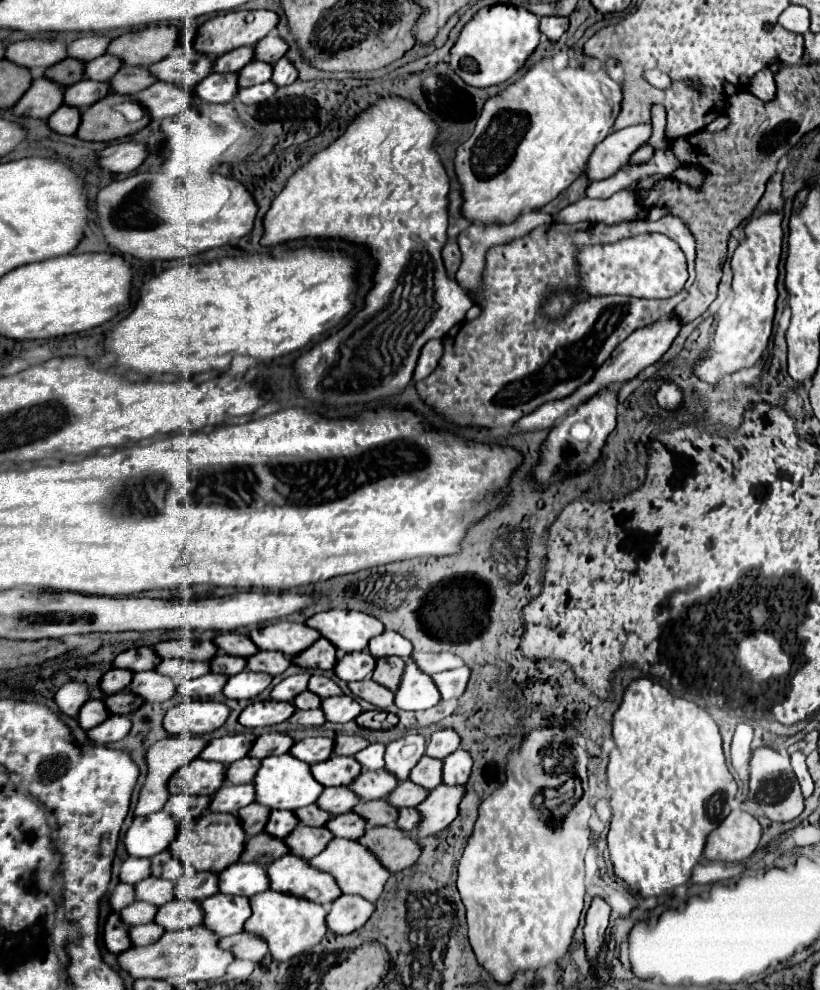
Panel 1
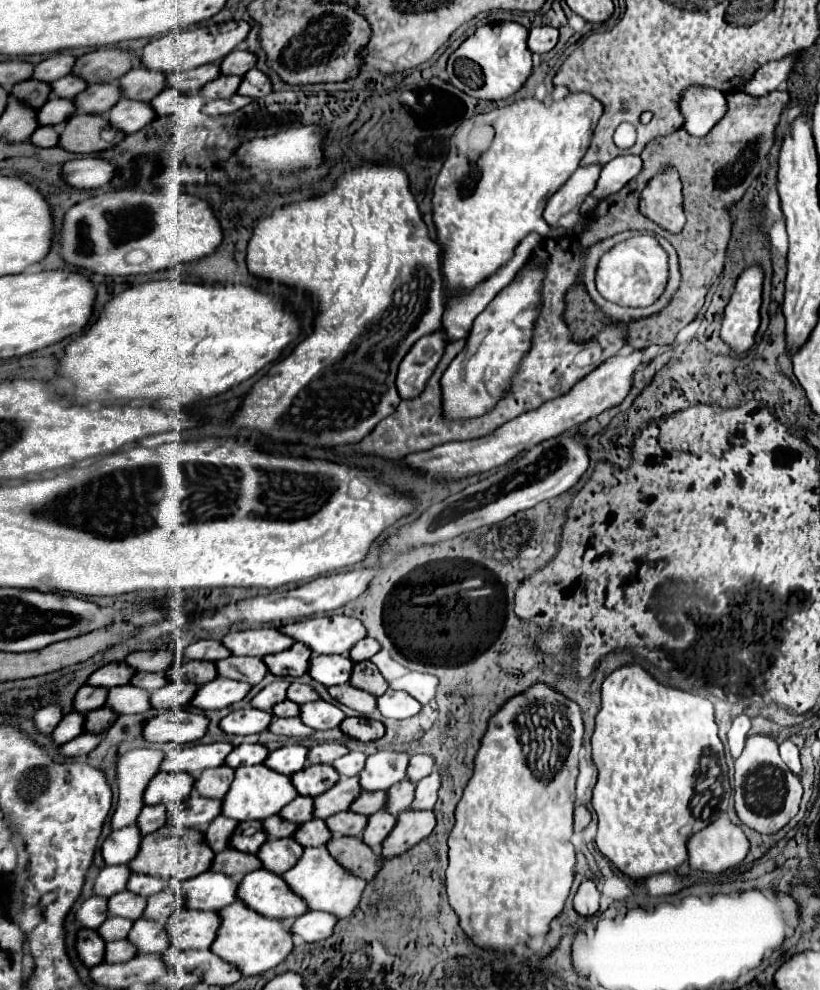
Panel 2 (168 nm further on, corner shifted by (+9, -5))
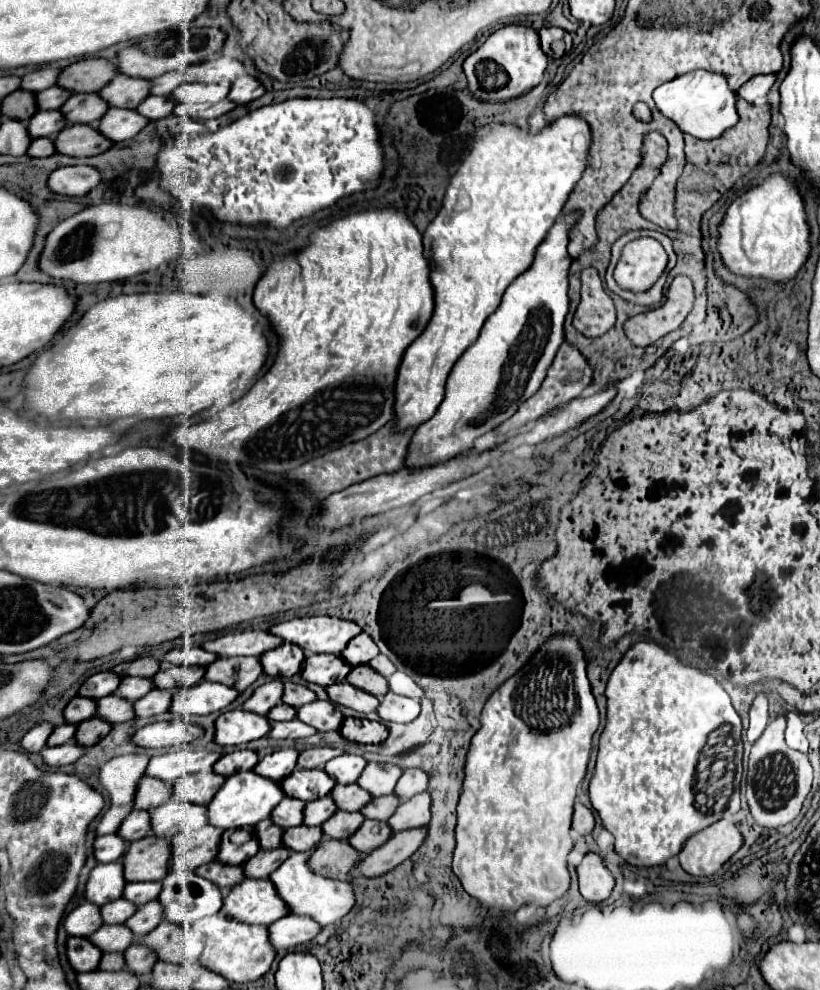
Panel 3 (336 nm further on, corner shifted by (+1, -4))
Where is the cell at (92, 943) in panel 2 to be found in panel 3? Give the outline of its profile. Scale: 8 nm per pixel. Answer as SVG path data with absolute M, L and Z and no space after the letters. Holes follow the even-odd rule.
M69 938L67 960L75 972L89 972L99 966L101 952L87 938Z

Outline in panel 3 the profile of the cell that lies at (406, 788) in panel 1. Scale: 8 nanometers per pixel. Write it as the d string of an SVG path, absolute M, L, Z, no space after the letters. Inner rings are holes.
M347 784L347 786L335 786L329 796L333 798L335 806L343 812L355 812L359 808L363 808L363 804L367 804L371 798L367 796L367 792L363 792L363 788L359 788L357 784Z

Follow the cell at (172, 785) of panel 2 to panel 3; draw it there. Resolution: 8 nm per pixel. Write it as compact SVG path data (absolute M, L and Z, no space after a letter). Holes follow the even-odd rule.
M143 776L137 784L135 790L135 798L133 798L133 808L135 810L153 810L159 804L167 802L171 798L171 788L169 784Z

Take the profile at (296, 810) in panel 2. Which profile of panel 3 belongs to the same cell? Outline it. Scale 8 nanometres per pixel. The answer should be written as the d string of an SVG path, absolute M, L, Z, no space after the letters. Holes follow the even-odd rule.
M283 798L271 812L271 822L279 828L293 828L303 822L303 802Z

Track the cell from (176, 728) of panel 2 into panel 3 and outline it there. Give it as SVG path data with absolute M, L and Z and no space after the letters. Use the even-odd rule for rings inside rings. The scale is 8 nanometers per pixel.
M177 716L169 722L155 722L139 728L131 740L141 748L169 748L169 746L189 744L199 736L201 736L201 728Z

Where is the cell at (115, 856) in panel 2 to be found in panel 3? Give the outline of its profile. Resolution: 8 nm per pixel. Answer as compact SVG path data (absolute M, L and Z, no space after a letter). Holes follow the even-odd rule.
M117 834L97 836L93 844L93 856L97 862L115 862L123 856L125 850L127 850L127 844Z

